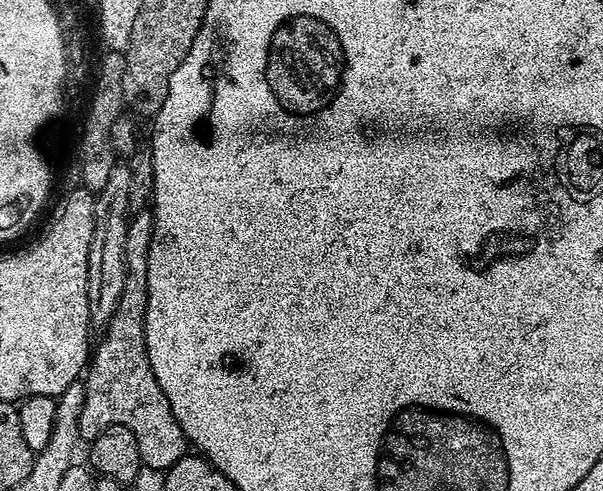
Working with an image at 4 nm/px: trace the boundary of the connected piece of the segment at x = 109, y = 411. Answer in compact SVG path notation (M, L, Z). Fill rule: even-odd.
M151 211L135 213L129 219L126 230L126 280L122 286L122 296L86 368L80 434L85 441L91 442L99 432L106 431L110 426L126 426L138 442L141 465L167 470L186 455L190 445L182 426L178 426L178 418L174 418L174 410L170 410L170 402L166 402L166 394L162 394L162 386L158 386L158 378L154 378L154 370L150 370L150 358L144 345L144 315L148 297L146 266L151 241Z

